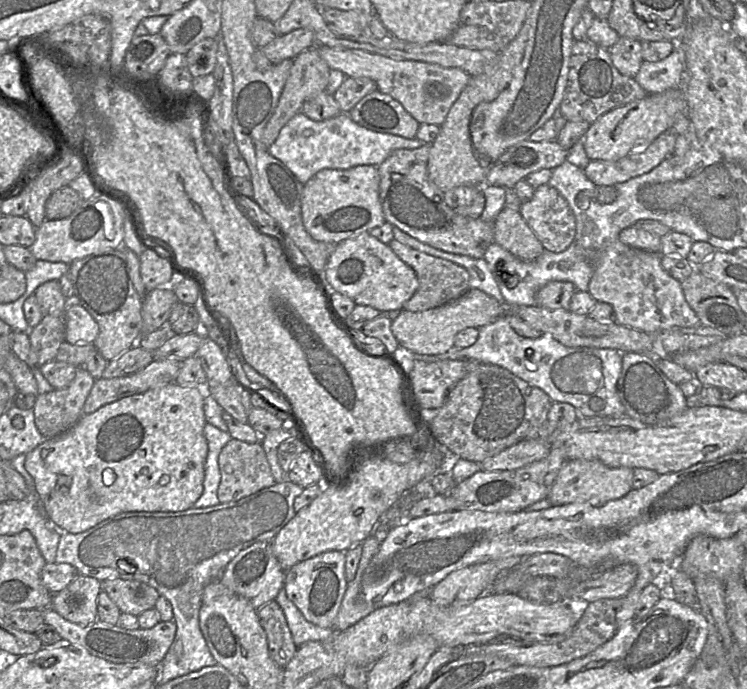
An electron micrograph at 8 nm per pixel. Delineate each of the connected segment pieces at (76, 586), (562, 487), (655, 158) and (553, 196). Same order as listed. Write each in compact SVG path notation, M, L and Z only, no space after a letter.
M78 574L62 591L53 594L50 608L72 623L87 626L98 620L97 598L101 592L101 581Z
M568 460L560 468L547 499L553 505L585 501L601 505L626 495L633 488L632 481L633 469L629 467L608 467L598 460Z
M667 131L644 148L617 161L590 160L583 169L597 187L614 186L648 173L663 160L673 155L677 134Z
M549 184L536 187L532 199L522 203L519 213L544 250L563 252L575 238L575 216L565 198Z

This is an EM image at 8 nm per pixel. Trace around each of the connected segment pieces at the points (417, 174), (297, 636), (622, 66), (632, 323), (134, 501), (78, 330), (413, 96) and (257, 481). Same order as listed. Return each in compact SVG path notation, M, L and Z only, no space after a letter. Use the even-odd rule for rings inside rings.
M425 144L413 150L395 150L377 166L380 177L379 198L385 220L436 249L484 258L487 248L494 243L494 224L483 221L480 217L460 215L445 203L444 193L433 184L428 175L430 145Z
M283 588L275 601L283 610L293 641L298 647L309 641L324 642L333 636L333 629L321 628L307 621L295 604L288 599Z
M620 37L619 40L607 50L614 66L622 75L630 78L636 76L643 62L640 41Z
M616 239L608 244L595 262L588 292L597 302L610 304L615 311L615 323L645 333L656 333L672 327L696 327L701 322L687 303L681 281L673 278L661 265L661 254L652 253L623 244Z
M232 375L232 385L218 387L181 386L171 382L154 387L144 393L127 396L115 402L106 404L93 413L82 415L81 418L66 432L53 438L46 438L41 444L26 454L25 469L34 481L34 490L40 501L40 509L49 522L63 533L81 533L100 522L123 512L179 512L192 508L203 493L204 466L208 453L207 440L204 436L204 427L207 423L204 414L205 396L211 395L225 412L240 423L248 423L248 414L242 403L242 393L249 393L240 382L240 375Z
M81 305L65 310L65 342L93 343L99 334L99 326L89 312Z
M317 45L320 57L330 69L342 72L346 77L367 77L377 84L377 91L390 95L421 124L441 126L447 114L468 85L470 75L458 68L446 68L438 64L393 59L379 54L353 49L333 49Z
M231 439L218 457L220 483L217 497L220 503L240 500L276 483L261 443Z

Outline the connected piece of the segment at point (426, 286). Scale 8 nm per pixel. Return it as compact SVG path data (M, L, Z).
M394 239L388 245L403 262L414 270L418 279L418 288L404 304L403 310L421 312L436 308L458 299L470 289L470 275L464 267L415 250Z

